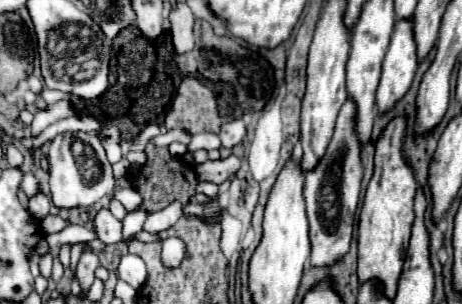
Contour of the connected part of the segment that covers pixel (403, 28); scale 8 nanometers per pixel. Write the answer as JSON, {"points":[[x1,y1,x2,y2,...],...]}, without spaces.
{"points":[[413,19,397,21,387,55,383,59,383,75,377,89,379,113,387,113,407,93,417,65,419,61,413,41]]}

